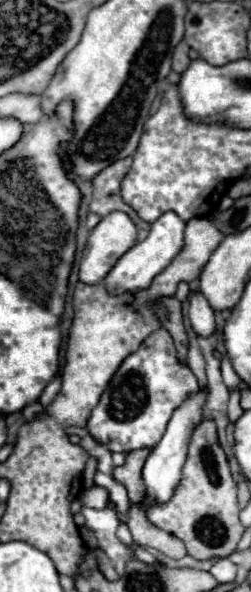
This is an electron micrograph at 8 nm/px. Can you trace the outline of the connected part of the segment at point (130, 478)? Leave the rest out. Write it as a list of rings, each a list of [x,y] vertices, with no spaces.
[[[138,449],[138,451],[130,451],[126,455],[126,461],[124,465],[116,467],[114,469],[114,479],[118,483],[122,483],[128,491],[128,497],[132,503],[140,503],[142,501],[142,495],[144,495],[144,483],[142,483],[142,467],[144,467],[144,461],[148,457],[150,449]]]

